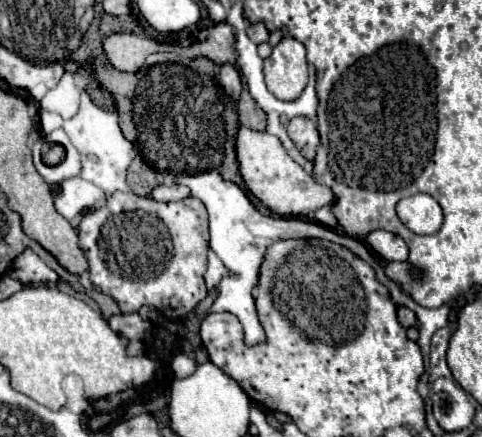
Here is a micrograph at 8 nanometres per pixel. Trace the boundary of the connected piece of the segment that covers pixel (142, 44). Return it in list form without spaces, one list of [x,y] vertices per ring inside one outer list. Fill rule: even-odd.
[[[110,34],[102,42],[108,62],[122,72],[138,72],[148,54],[162,50],[162,44],[158,44],[158,48],[156,44],[158,42],[144,34]]]

